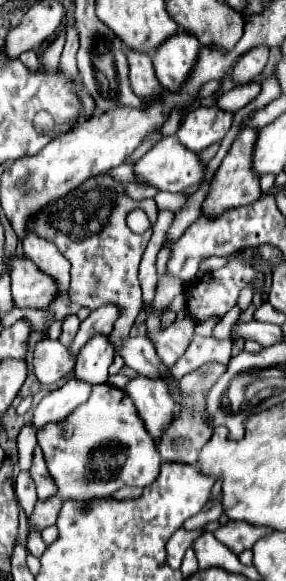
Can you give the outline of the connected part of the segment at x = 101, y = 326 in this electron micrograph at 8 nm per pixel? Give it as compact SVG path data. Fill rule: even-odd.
M98 307L96 311L90 313L90 317L86 321L82 321L80 331L78 331L70 351L76 355L86 345L86 341L96 333L110 335L114 323L116 323L116 307Z

